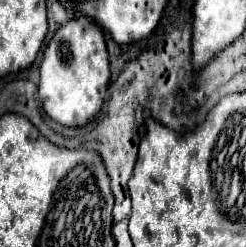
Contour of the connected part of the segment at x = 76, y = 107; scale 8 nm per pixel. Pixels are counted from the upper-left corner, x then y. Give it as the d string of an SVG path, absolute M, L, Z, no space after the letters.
M77 17L57 29L49 41L39 69L39 101L43 111L65 127L83 127L99 111L109 85L109 55L101 27L91 19Z

